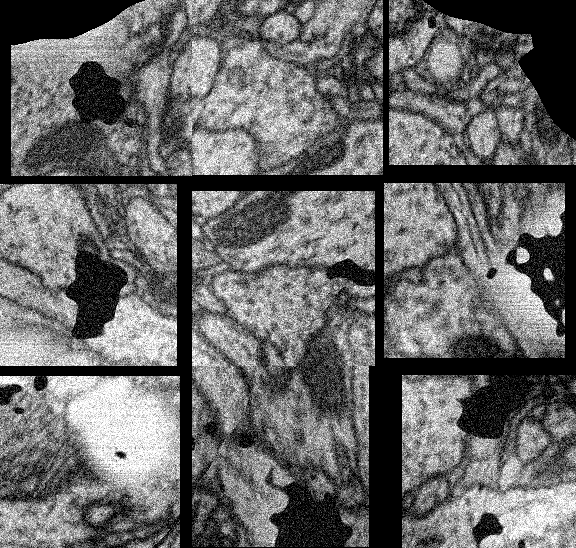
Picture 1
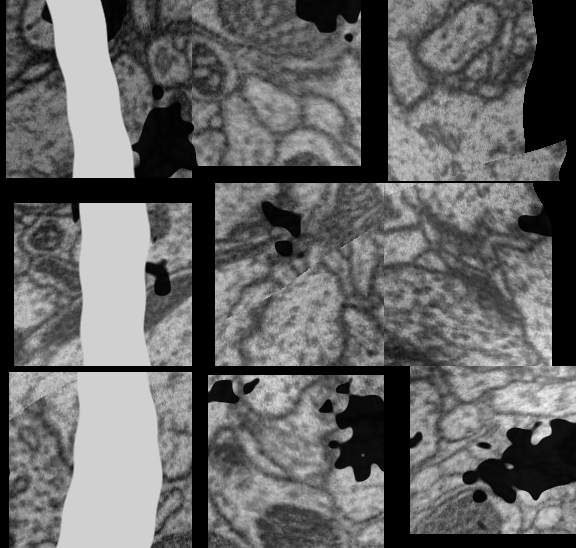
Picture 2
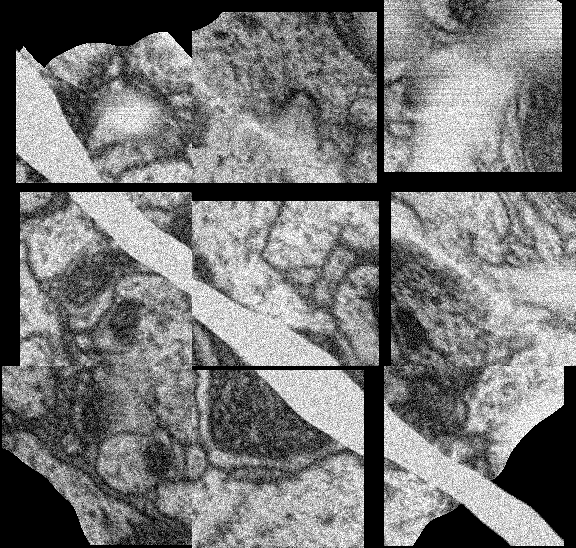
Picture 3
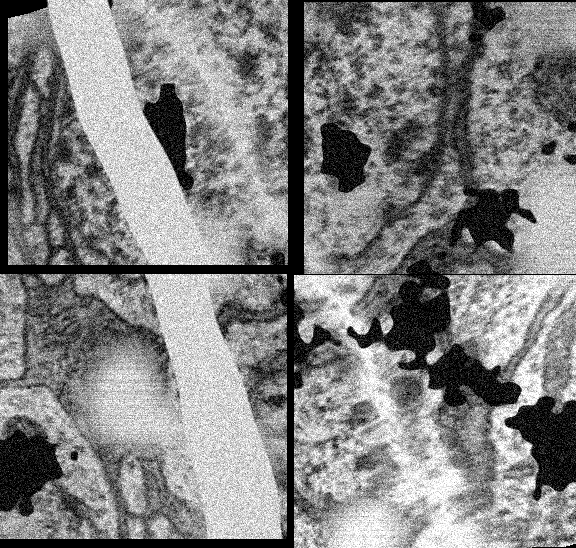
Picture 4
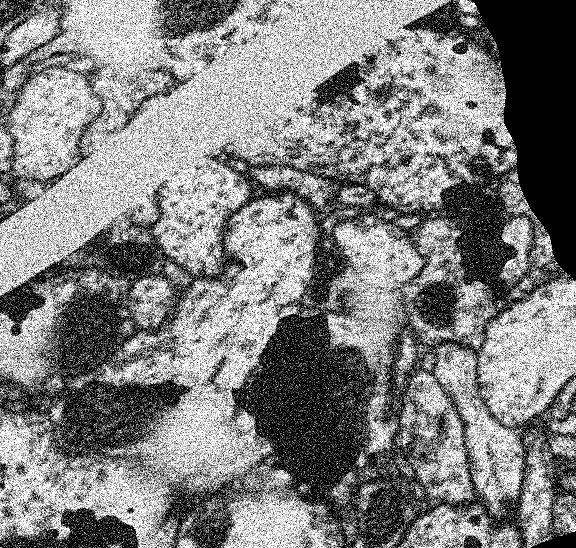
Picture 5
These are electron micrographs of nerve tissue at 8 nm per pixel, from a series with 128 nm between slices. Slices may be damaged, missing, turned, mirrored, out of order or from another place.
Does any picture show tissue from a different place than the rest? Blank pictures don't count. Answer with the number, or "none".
4

